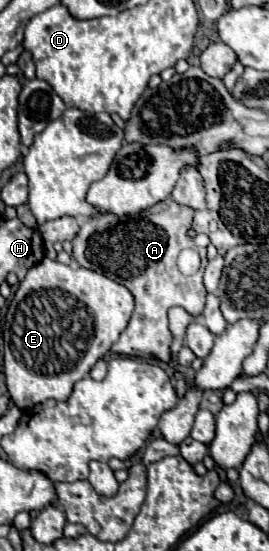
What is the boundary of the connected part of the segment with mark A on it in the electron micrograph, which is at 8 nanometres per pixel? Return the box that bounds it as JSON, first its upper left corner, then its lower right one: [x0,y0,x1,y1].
[72,198,208,362]

